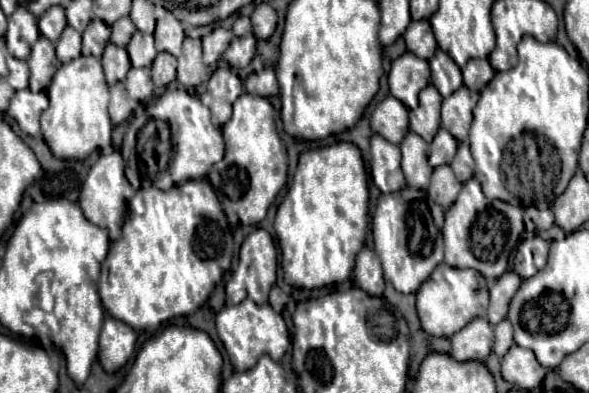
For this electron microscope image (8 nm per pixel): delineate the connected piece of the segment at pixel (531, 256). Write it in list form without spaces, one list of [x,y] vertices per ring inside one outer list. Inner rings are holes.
[[[538,235],[520,241],[514,258],[514,272],[522,278],[534,276],[546,266],[549,247],[549,242]]]

